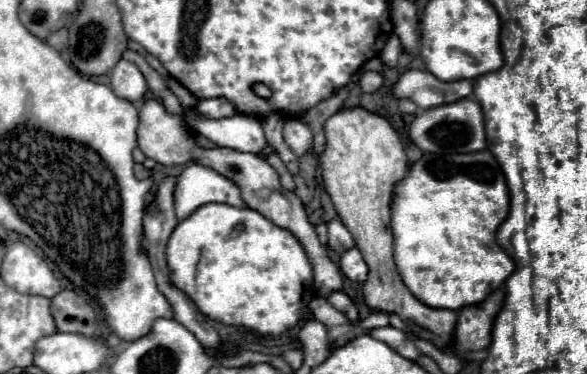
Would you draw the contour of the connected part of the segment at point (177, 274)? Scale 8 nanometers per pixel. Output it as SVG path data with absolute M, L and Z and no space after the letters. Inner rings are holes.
M205 204L201 208L197 208L187 220L181 220L177 224L177 228L173 230L169 242L167 242L167 266L169 266L169 276L171 276L171 282L183 290L195 304L197 308L211 320L217 320L217 322L223 322L223 324L235 324L235 326L247 326L247 328L253 328L261 334L271 334L271 336L279 336L283 332L287 332L289 328L293 328L301 318L303 318L303 312L305 312L305 300L303 300L303 294L305 290L311 292L311 280L313 280L313 270L311 270L311 264L305 256L305 250L301 246L301 242L289 232L289 230L283 230L279 226L275 226L271 220L267 220L265 216L261 216L259 212L251 210L251 208L235 208L235 206L229 206L229 204Z

